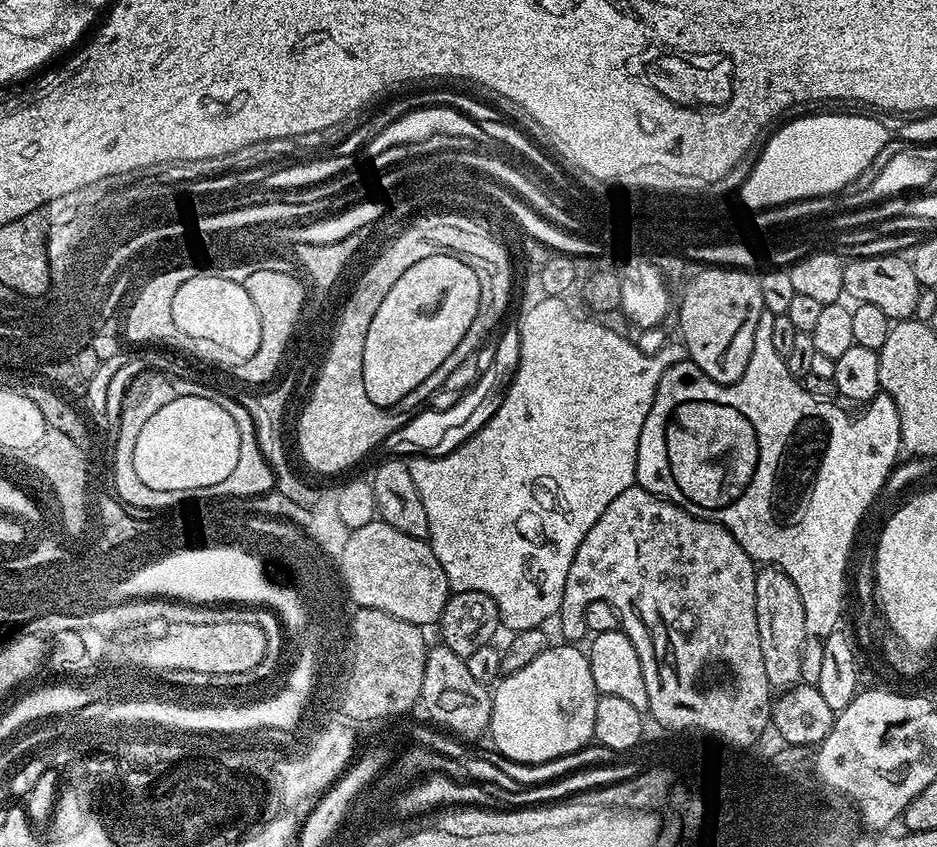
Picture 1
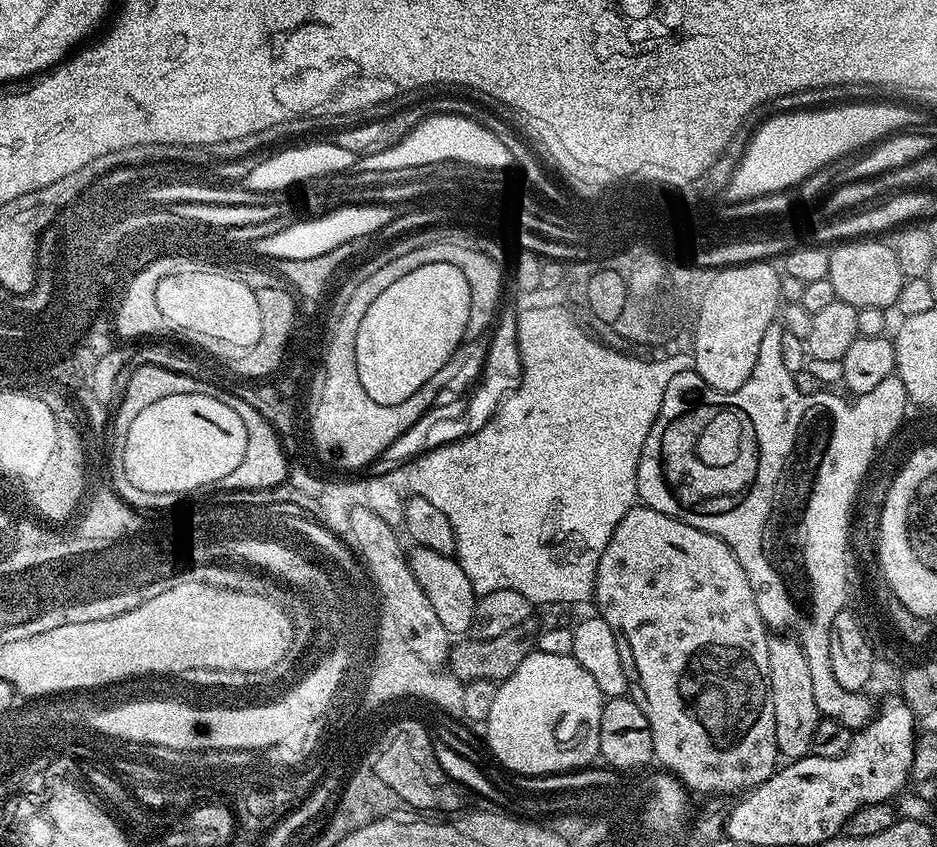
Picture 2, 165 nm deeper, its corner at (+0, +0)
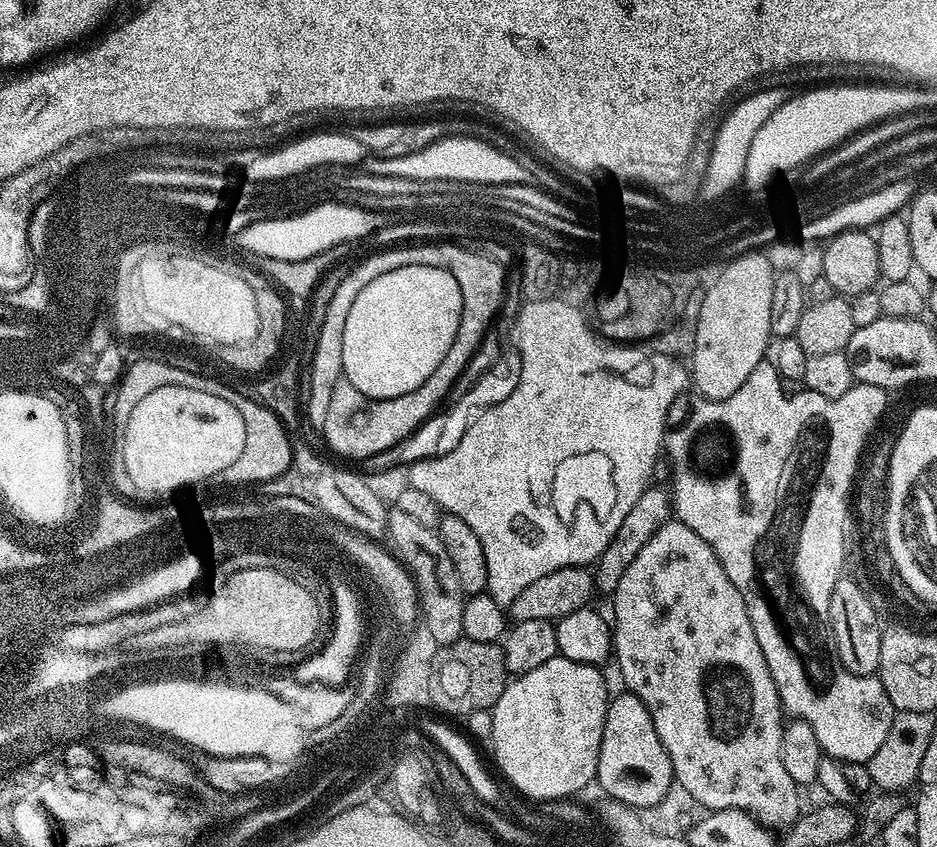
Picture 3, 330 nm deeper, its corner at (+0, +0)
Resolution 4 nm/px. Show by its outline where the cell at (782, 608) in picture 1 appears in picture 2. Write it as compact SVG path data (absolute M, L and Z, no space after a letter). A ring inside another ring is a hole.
M784 634L769 635L768 657L770 658L768 681L774 706L776 751L785 761L801 760L811 753L814 730L820 725L822 719L818 702L814 702L810 665L806 662L806 654L802 654L802 646L799 642Z

